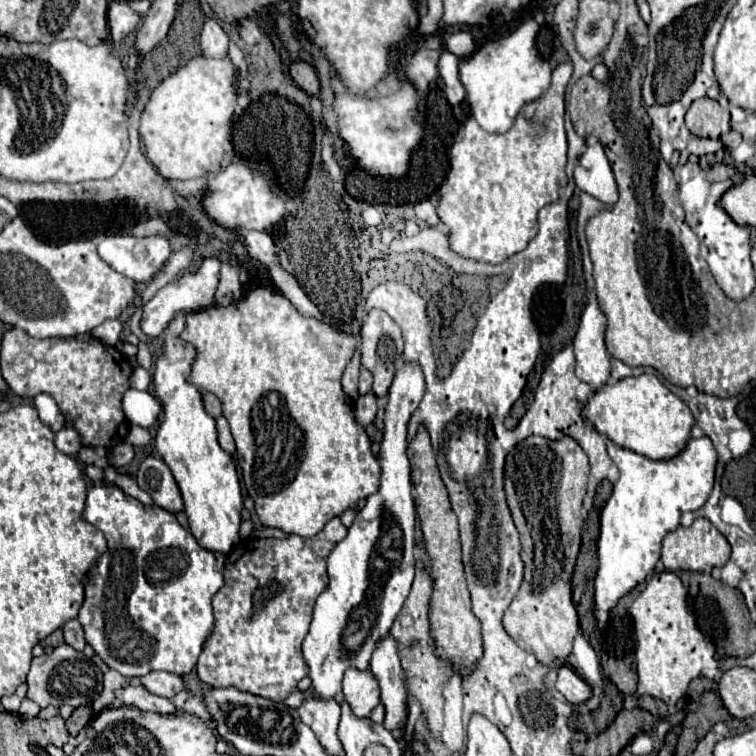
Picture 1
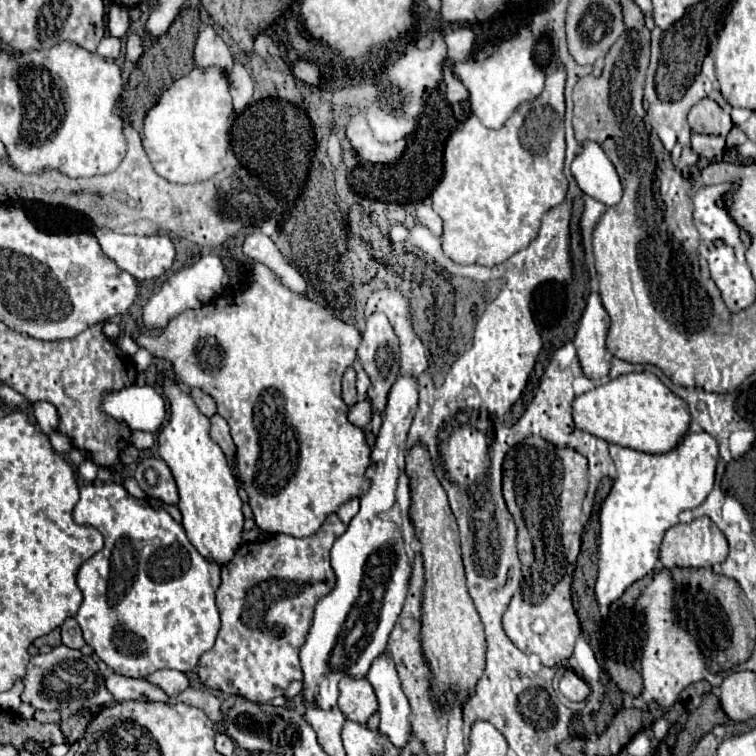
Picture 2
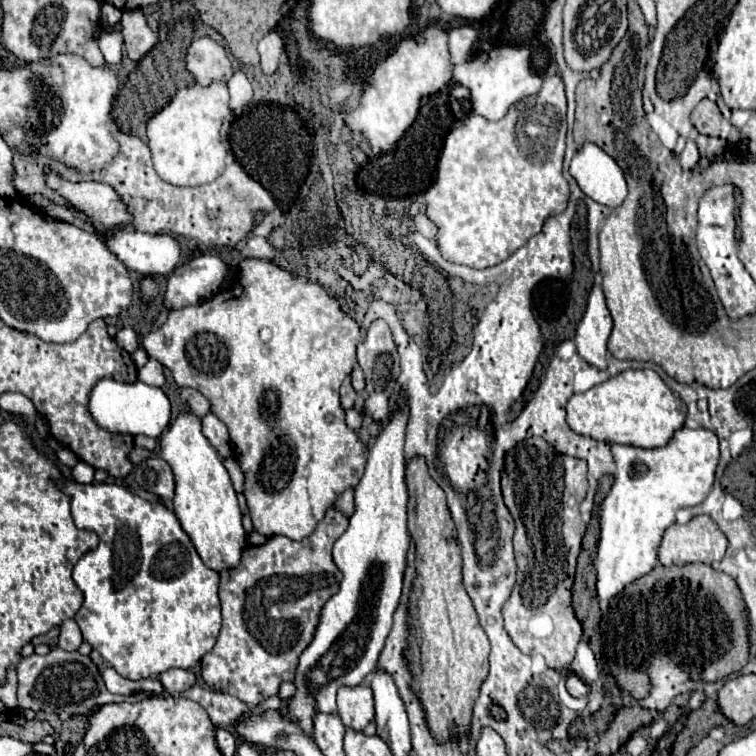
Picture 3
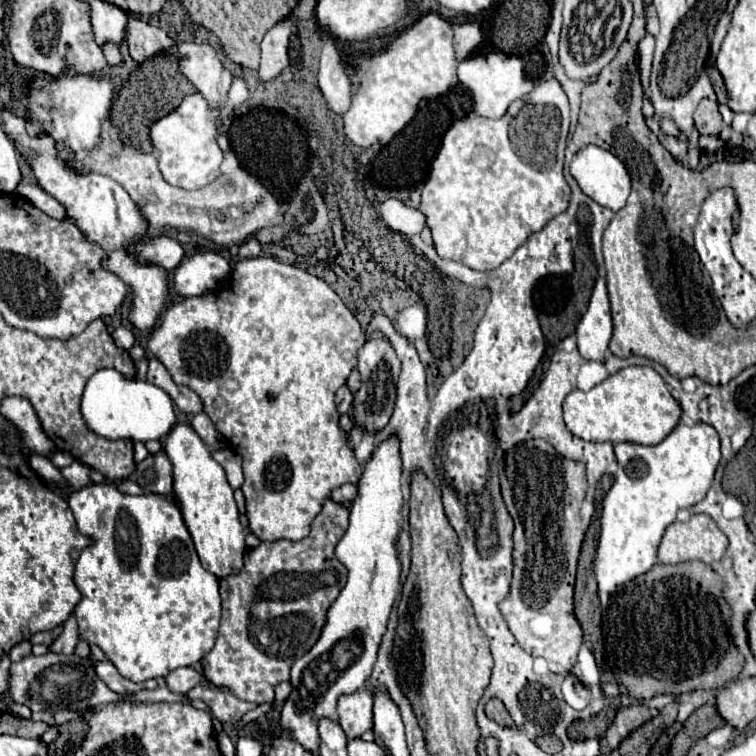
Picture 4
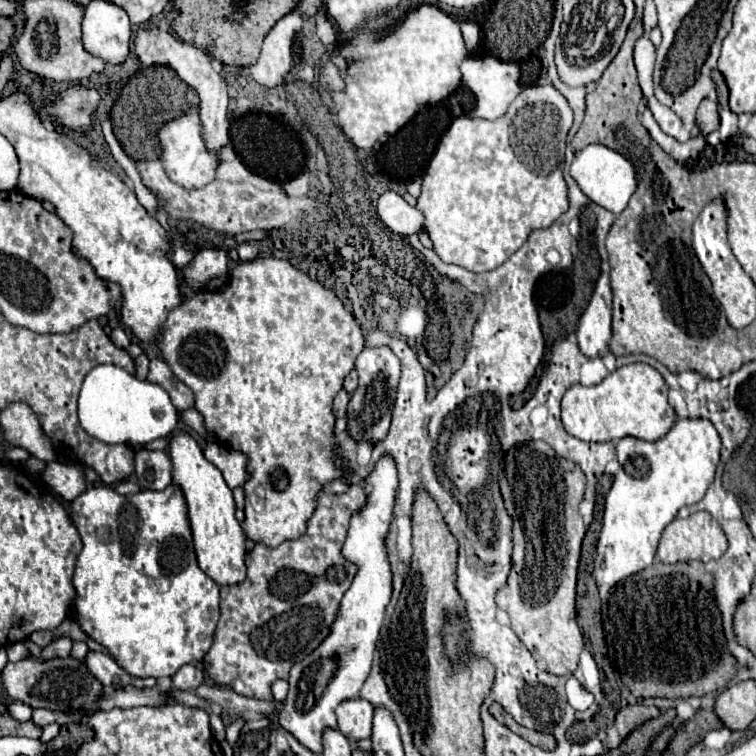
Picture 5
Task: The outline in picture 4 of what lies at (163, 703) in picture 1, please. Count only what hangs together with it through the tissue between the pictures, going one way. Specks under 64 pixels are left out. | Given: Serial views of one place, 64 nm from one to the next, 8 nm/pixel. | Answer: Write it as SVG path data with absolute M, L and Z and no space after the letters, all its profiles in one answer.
M108 660L98 662L94 668L96 668L96 674L106 682L106 686L118 694L132 694L132 692L138 692L138 688L158 688L156 680L146 680L142 684L134 684L134 682L122 678L120 672L116 670L116 666Z

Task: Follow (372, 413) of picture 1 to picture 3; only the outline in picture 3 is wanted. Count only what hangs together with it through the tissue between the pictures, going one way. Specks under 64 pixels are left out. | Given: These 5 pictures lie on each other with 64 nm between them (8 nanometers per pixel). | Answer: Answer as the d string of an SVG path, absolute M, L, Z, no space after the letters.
M352 408L345 413L345 422L349 428L354 428L355 431L359 430L362 425L363 412L358 408Z

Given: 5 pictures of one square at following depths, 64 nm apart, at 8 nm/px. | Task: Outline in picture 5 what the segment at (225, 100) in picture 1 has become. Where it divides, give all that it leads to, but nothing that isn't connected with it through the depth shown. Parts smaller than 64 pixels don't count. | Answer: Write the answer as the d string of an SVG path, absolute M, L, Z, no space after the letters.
M190 106L180 118L166 122L158 130L158 142L162 146L160 162L172 182L180 184L186 190L198 190L216 178L216 168L220 164L220 156L218 156L218 152L208 150L204 144L202 124L200 124L200 106Z

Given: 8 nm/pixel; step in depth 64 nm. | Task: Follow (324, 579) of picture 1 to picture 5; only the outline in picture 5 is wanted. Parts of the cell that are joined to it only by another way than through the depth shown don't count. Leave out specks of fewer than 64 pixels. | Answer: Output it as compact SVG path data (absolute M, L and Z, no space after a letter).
M352 484L350 490L342 496L336 494L318 494L318 506L308 522L308 532L298 540L288 540L276 546L274 550L256 544L254 550L246 554L246 580L236 586L220 586L220 622L214 634L210 652L204 656L206 674L220 686L230 686L236 694L258 700L272 700L272 682L278 678L288 678L292 664L304 660L330 632L330 626L336 618L340 600L350 588L356 574L356 566L346 562L340 554L340 546L348 534L348 522L352 512L362 508L364 488Z

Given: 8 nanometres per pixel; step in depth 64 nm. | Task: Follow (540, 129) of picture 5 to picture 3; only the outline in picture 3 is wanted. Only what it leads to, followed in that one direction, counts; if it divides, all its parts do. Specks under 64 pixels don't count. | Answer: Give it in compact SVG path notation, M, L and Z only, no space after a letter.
M560 74L544 80L540 92L514 106L500 120L490 122L482 116L470 114L458 120L444 142L444 150L438 160L438 182L424 192L428 216L438 226L438 248L442 256L454 264L472 268L490 268L504 262L512 252L522 248L532 236L536 236L548 216L560 214L566 208L570 190L562 176L564 160L564 138L566 138L566 96Z

